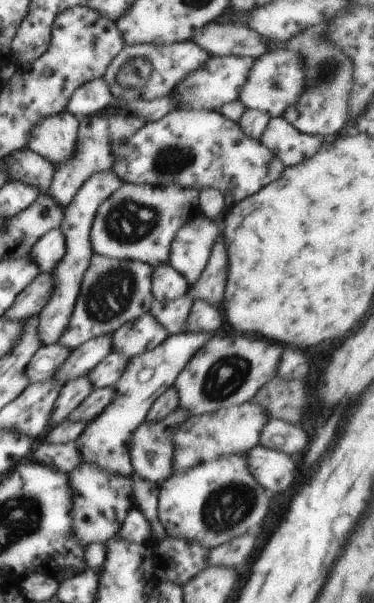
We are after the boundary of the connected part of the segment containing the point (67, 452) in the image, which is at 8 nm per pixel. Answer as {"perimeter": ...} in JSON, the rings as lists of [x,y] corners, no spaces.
{"perimeter":[[[37,441],[35,445],[37,445],[37,449],[33,449],[35,459],[45,463],[45,465],[53,465],[61,471],[71,471],[73,467],[79,467],[83,461],[81,451],[79,451],[75,441],[69,441],[63,445]]]}

